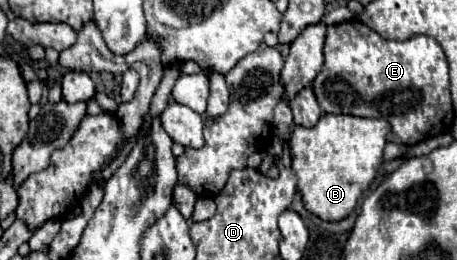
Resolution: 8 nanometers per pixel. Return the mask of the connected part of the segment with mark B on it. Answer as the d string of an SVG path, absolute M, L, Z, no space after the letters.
M324 114L312 128L294 126L288 146L292 170L298 176L298 192L306 210L328 222L346 218L354 210L362 192L376 178L388 134L390 124L386 120L346 114Z

